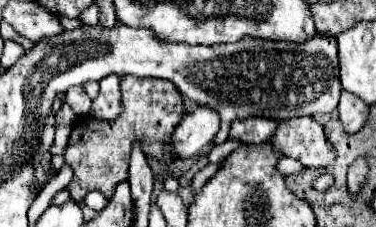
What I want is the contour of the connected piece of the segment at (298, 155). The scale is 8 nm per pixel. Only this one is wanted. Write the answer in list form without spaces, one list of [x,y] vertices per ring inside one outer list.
[[[310,116],[282,120],[270,144],[276,154],[290,156],[302,166],[326,170],[334,162],[334,152],[330,152],[330,144],[326,144],[322,126]]]

